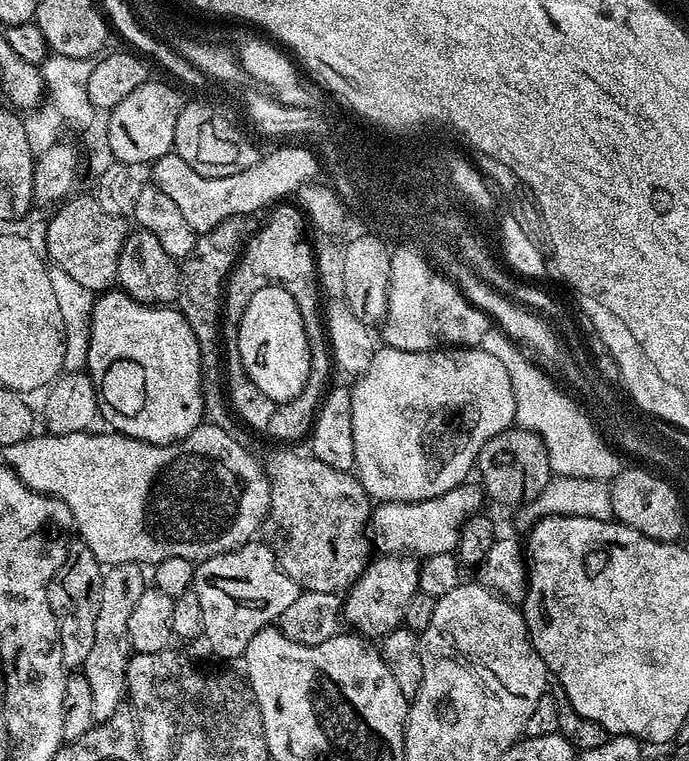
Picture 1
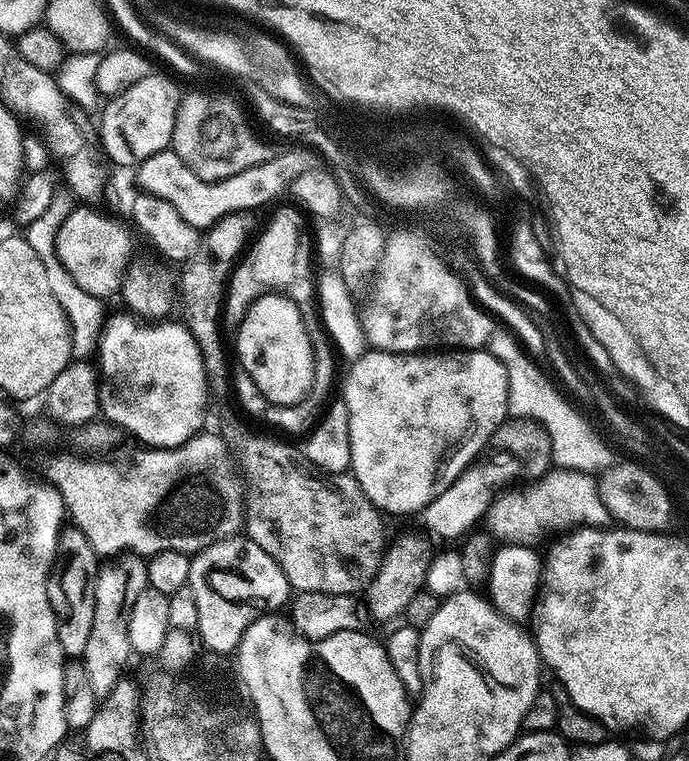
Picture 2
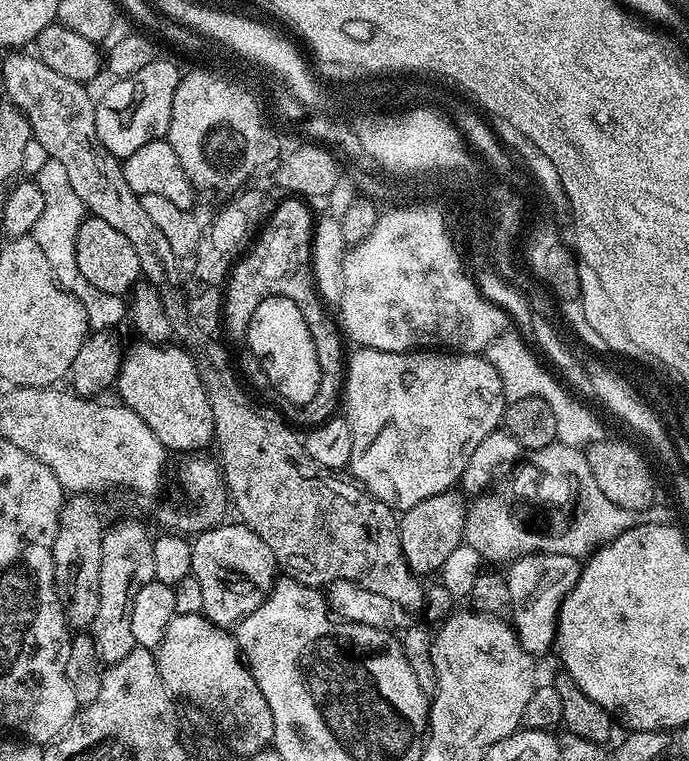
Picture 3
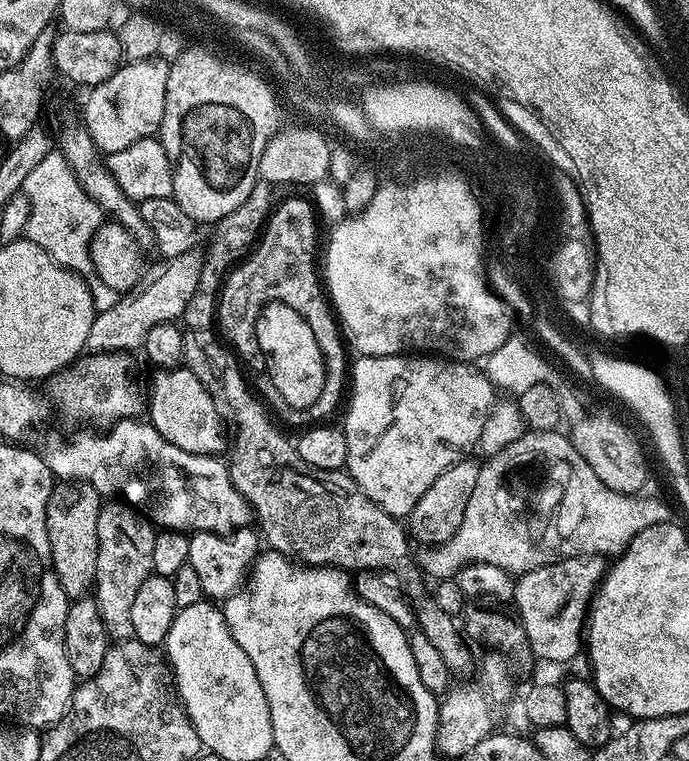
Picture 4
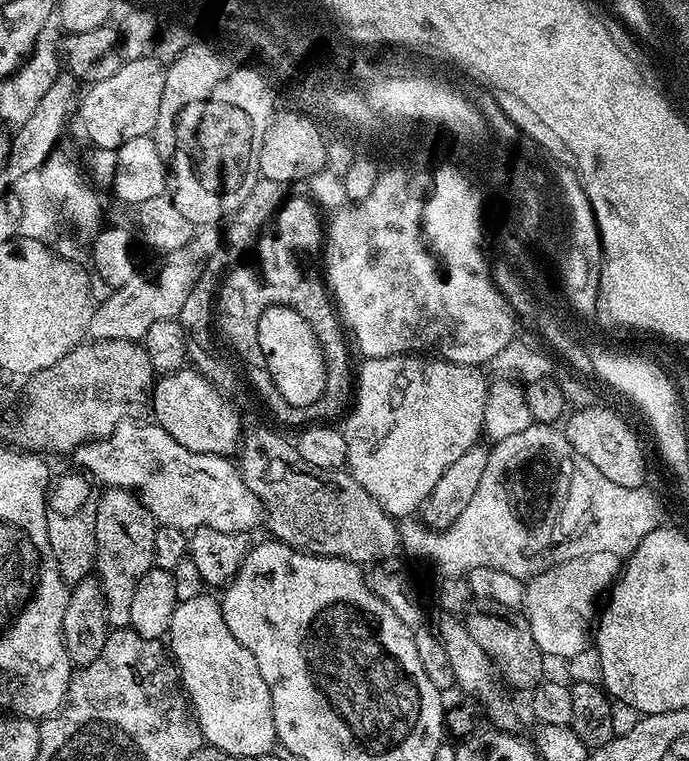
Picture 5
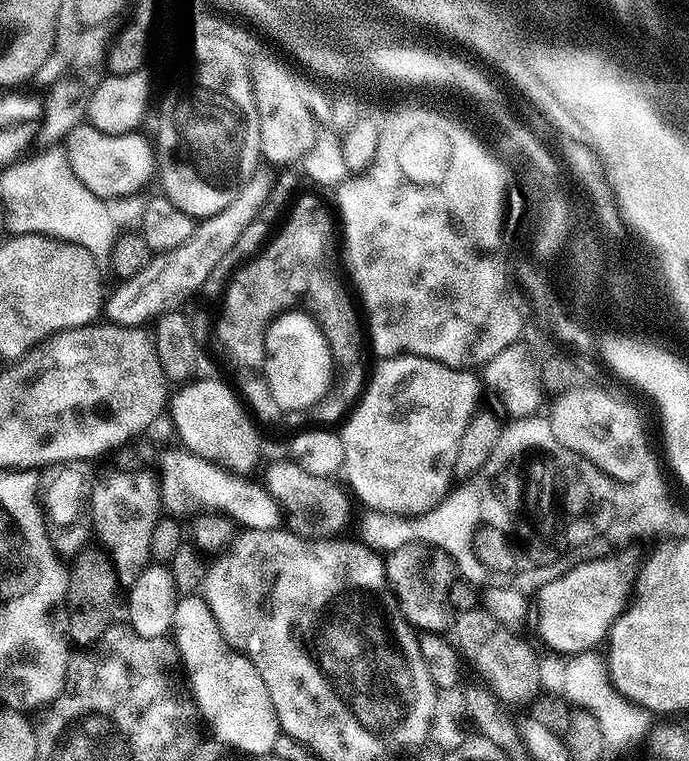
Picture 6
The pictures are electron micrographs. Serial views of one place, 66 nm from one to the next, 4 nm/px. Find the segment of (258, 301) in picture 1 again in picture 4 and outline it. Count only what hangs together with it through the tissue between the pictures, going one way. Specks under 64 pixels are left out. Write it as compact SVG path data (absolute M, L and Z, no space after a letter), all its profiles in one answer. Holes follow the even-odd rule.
M275 302L265 304L256 319L256 328L258 345L267 360L266 374L278 386L290 409L307 410L314 406L324 385L324 359L318 350L318 342L314 342L314 330L310 330L298 310Z

